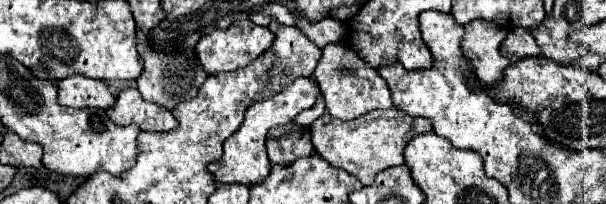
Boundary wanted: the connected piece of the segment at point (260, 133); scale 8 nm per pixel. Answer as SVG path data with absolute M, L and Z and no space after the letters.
M301 76L301 78L293 80L293 84L289 84L283 92L275 94L273 98L267 98L263 102L255 102L245 112L245 122L241 124L239 132L235 132L231 138L225 140L223 156L209 164L209 172L213 172L213 176L219 184L227 184L227 182L239 182L245 186L259 184L271 170L271 162L267 158L267 150L263 146L267 132L273 126L291 124L297 114L301 114L307 108L313 108L319 96L321 96L321 90L319 90L317 82L311 76Z

